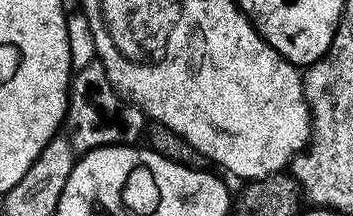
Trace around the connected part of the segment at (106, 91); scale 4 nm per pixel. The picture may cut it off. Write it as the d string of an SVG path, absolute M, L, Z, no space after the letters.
M96 60L78 67L74 71L71 80L71 89L67 95L67 117L65 119L65 135L71 141L76 155L82 156L90 150L96 150L102 146L125 146L135 144L144 137L145 115L140 106L136 106L130 98L124 98L123 94L112 84L107 75L107 69L103 63Z

